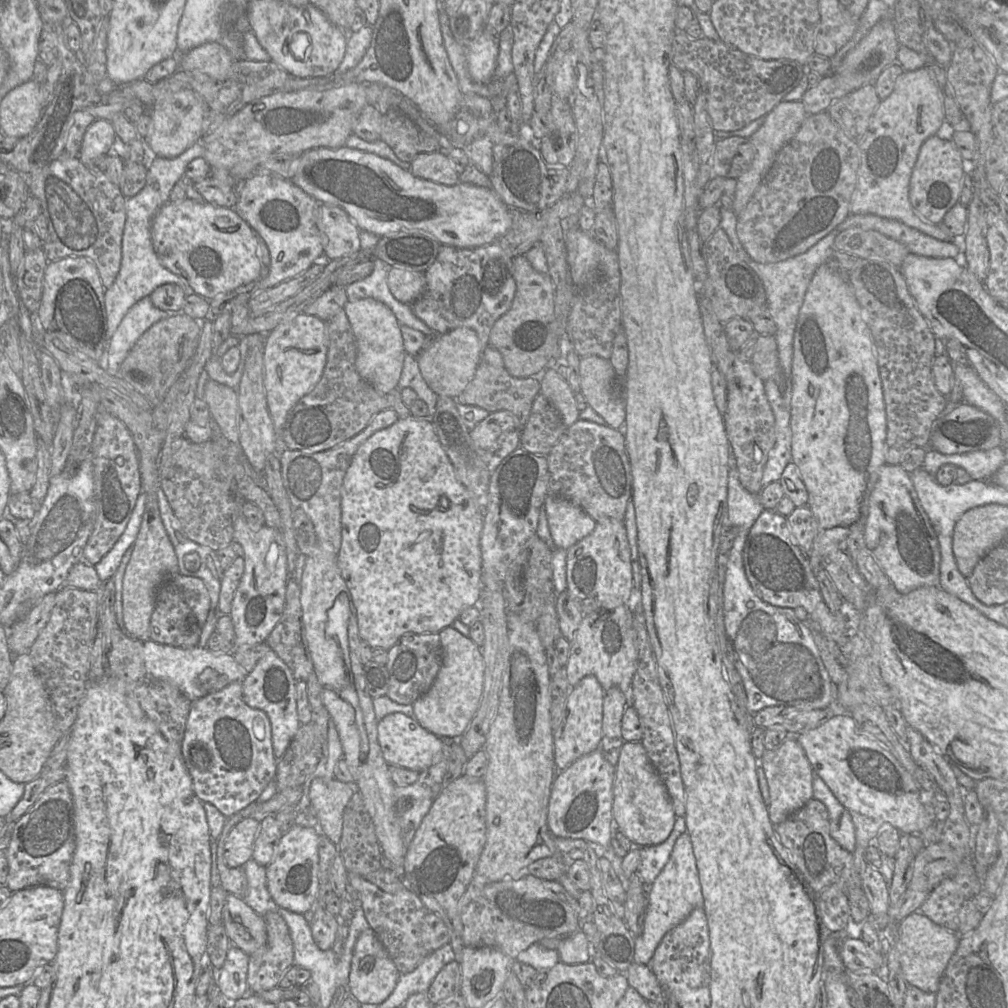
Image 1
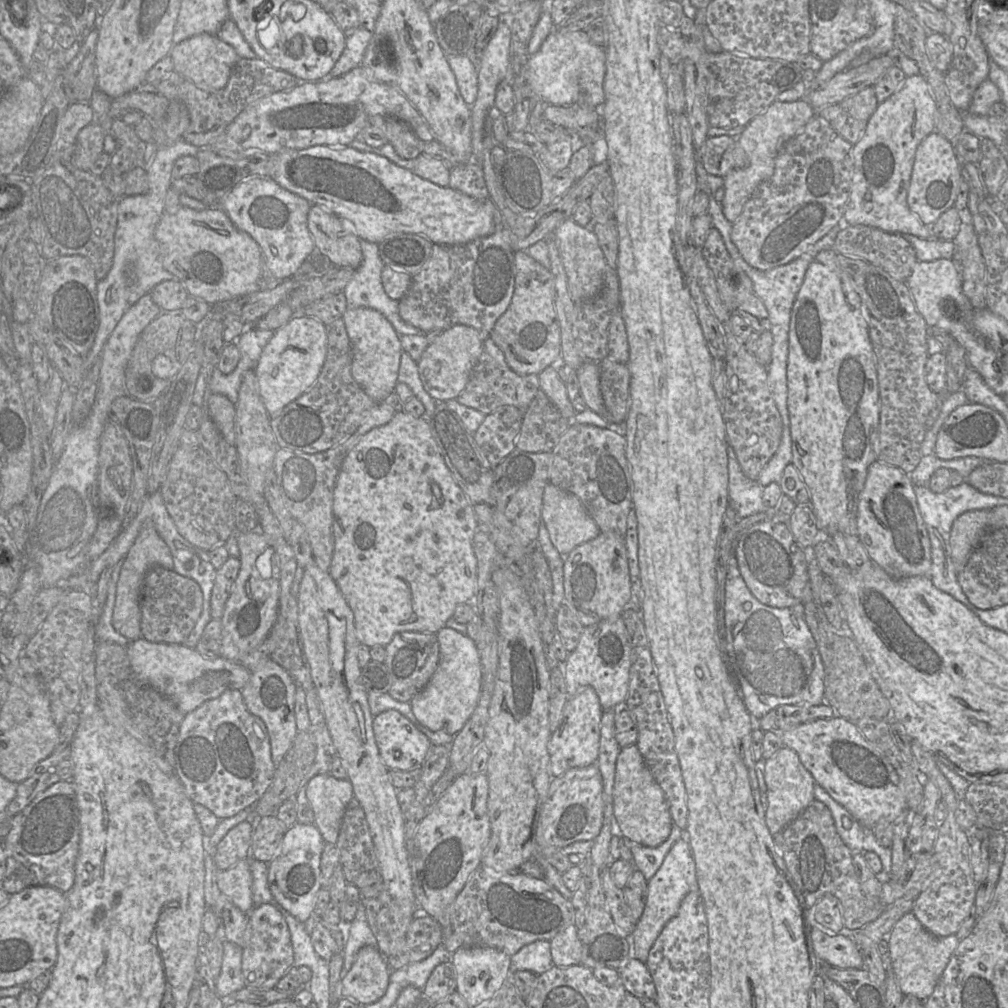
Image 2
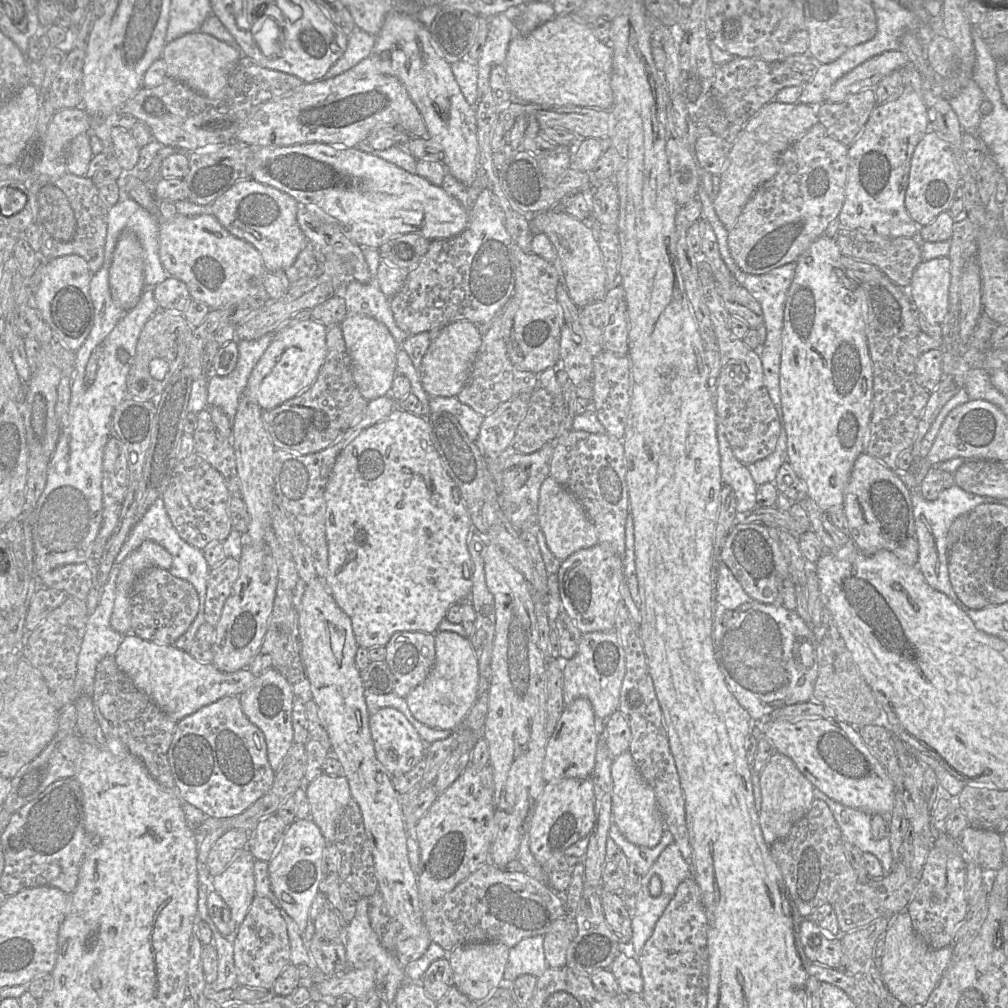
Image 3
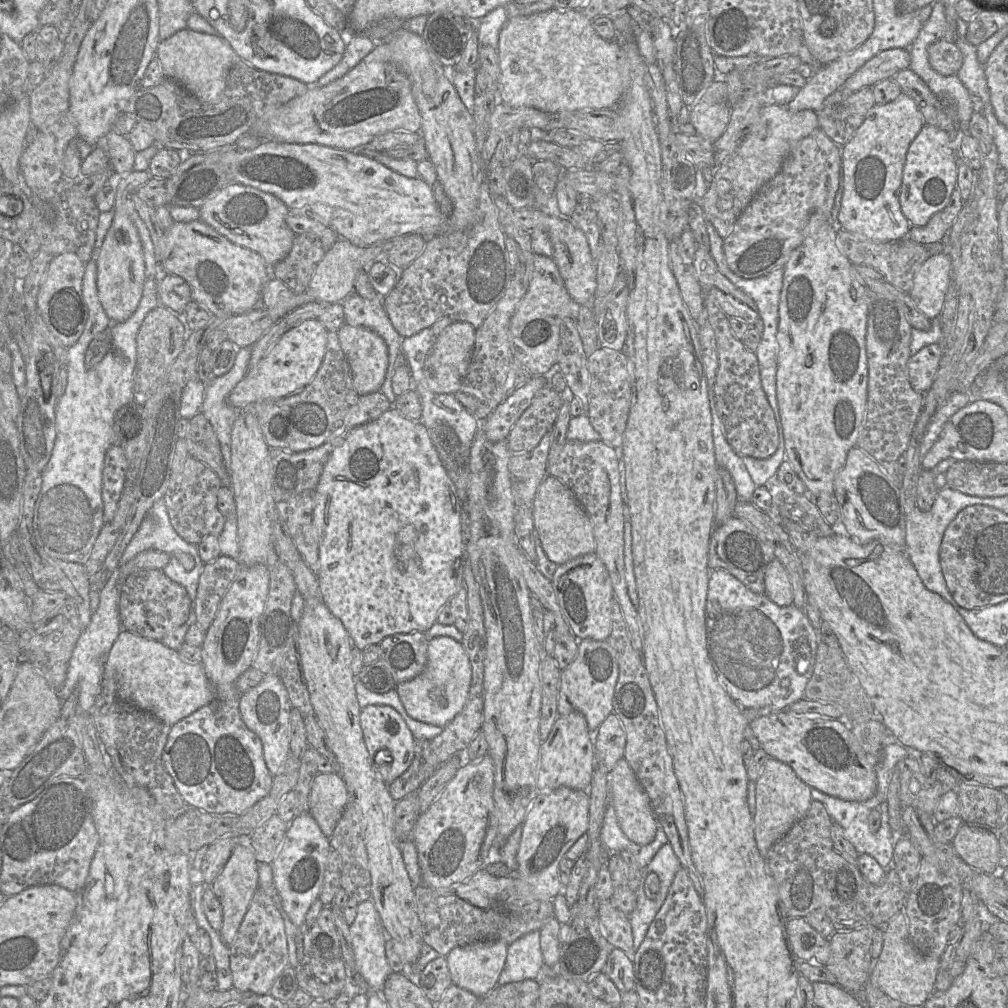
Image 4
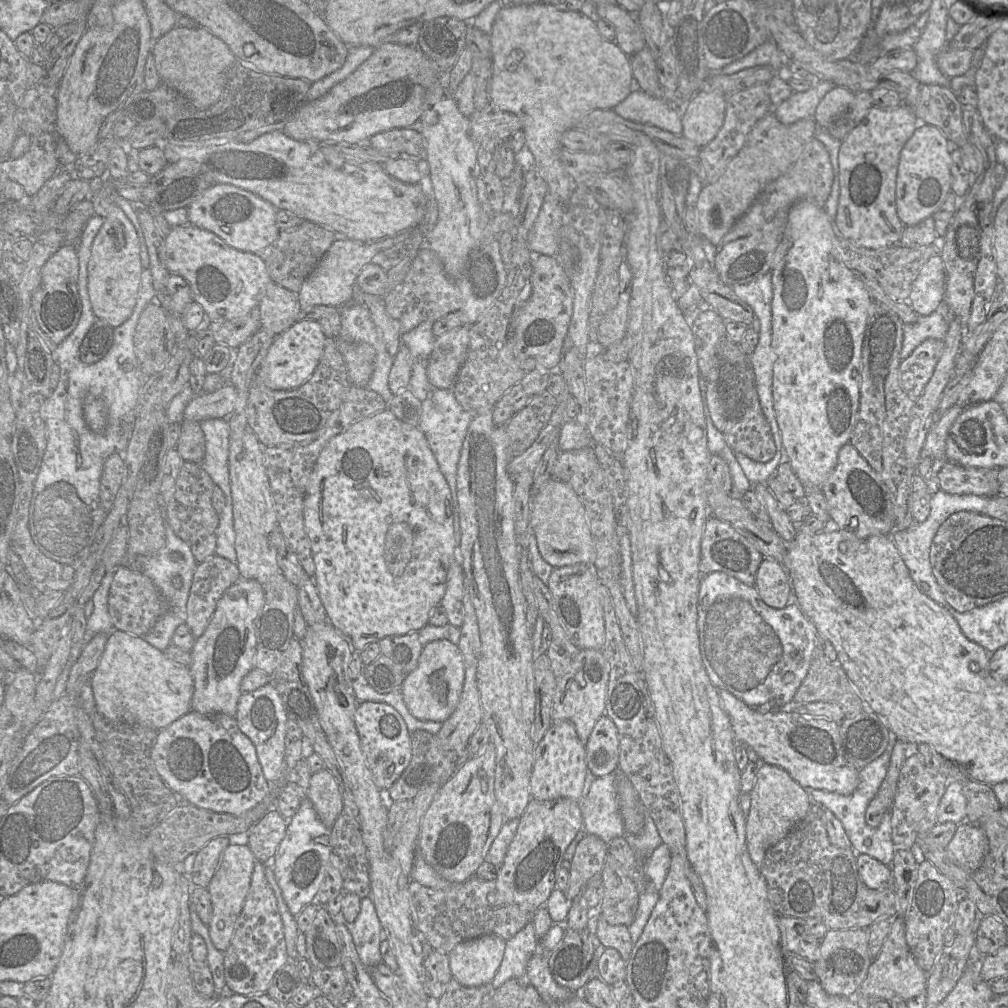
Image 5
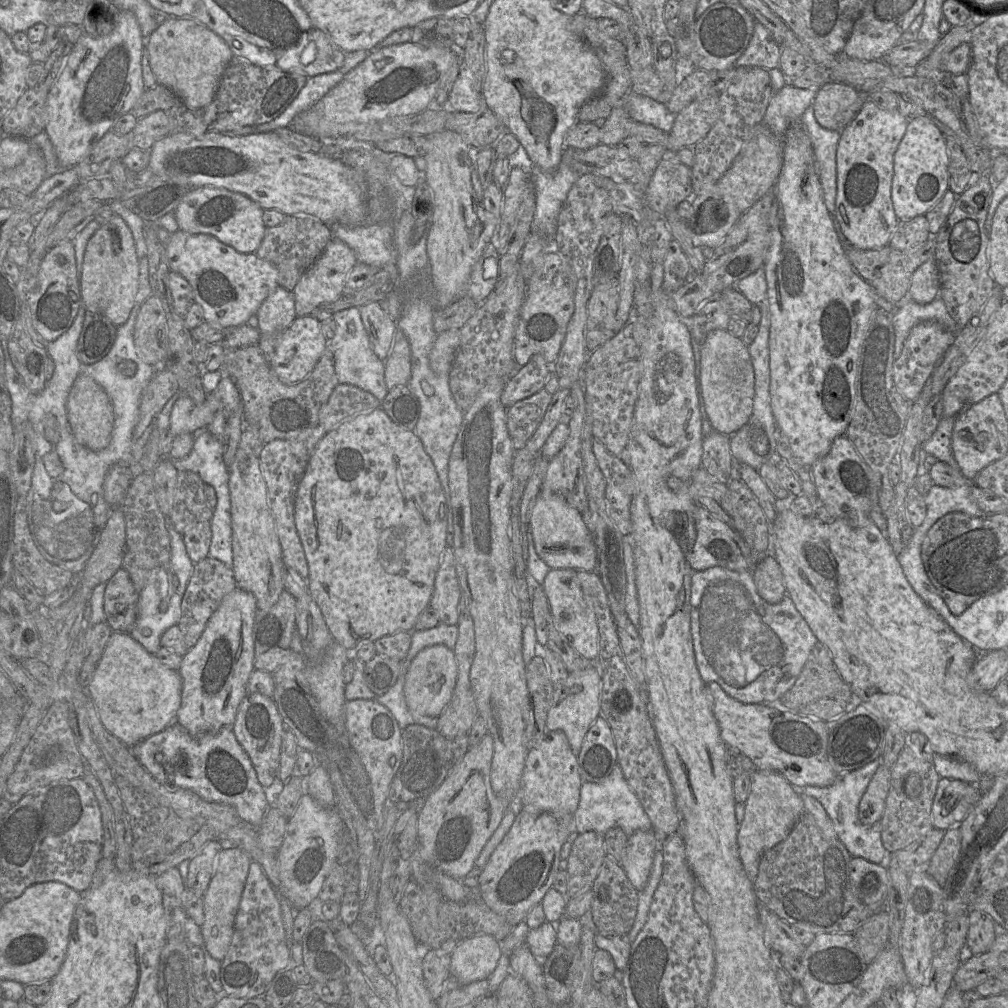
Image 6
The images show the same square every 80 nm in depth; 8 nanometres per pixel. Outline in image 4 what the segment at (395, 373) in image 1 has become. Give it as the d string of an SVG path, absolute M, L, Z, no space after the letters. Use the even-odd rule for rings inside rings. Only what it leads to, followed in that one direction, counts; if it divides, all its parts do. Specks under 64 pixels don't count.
M344 323L338 331L349 363L353 386L359 396L381 390L388 367L388 348L375 332Z

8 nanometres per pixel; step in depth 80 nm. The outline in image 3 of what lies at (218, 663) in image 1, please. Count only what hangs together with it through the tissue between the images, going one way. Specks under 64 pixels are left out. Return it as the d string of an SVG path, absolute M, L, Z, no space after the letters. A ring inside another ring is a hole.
M134 633L124 635L114 657L118 667L136 688L176 721L225 696L240 696L257 677L248 668L231 673L220 671L212 663L196 661L185 650L178 649L173 644L160 645Z

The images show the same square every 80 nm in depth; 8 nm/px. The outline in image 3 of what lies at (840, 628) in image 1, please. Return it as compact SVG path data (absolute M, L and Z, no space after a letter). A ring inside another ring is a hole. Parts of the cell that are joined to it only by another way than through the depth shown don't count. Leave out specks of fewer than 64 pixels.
M737 522L727 536L720 554L720 561L731 570L744 591L764 604L781 605L780 587L785 579L790 578L778 533L778 529L764 524Z

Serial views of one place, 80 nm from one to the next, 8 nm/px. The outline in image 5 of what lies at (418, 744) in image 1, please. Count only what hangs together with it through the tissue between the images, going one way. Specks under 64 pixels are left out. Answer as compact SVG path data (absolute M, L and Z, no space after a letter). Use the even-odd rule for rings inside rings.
M371 701L358 703L354 712L354 721L361 750L373 781L380 790L387 790L400 777L411 760L410 732L407 725L392 706Z

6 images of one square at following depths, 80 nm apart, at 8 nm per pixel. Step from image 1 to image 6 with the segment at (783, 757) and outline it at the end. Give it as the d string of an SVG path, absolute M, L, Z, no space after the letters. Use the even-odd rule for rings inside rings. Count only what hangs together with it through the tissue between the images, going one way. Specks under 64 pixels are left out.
M759 769L752 774L749 796L745 801L744 819L739 824L737 833L739 857L752 882L758 875L763 853L783 841L803 813L804 804L800 791L782 774Z

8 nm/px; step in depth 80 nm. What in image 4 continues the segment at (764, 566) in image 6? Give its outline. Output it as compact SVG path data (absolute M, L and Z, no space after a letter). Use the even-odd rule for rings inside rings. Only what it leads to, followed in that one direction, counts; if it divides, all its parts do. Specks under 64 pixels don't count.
M777 559L772 560L765 569L764 594L778 606L793 604L792 586L785 567Z

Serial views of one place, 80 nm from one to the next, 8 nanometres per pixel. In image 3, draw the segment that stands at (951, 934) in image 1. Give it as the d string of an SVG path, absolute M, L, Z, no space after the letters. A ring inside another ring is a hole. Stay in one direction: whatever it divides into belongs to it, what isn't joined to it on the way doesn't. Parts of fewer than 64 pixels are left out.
M907 911L896 914L885 931L885 950L879 960L882 979L898 1004L921 1007L951 964L952 947L930 948L915 932Z

